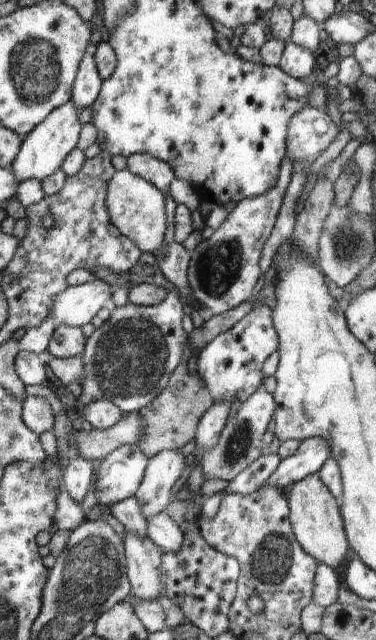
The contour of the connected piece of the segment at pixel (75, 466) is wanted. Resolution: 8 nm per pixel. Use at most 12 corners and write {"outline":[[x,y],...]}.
{"outline":[[77,457],[62,473],[71,499],[94,489],[96,465]]}

